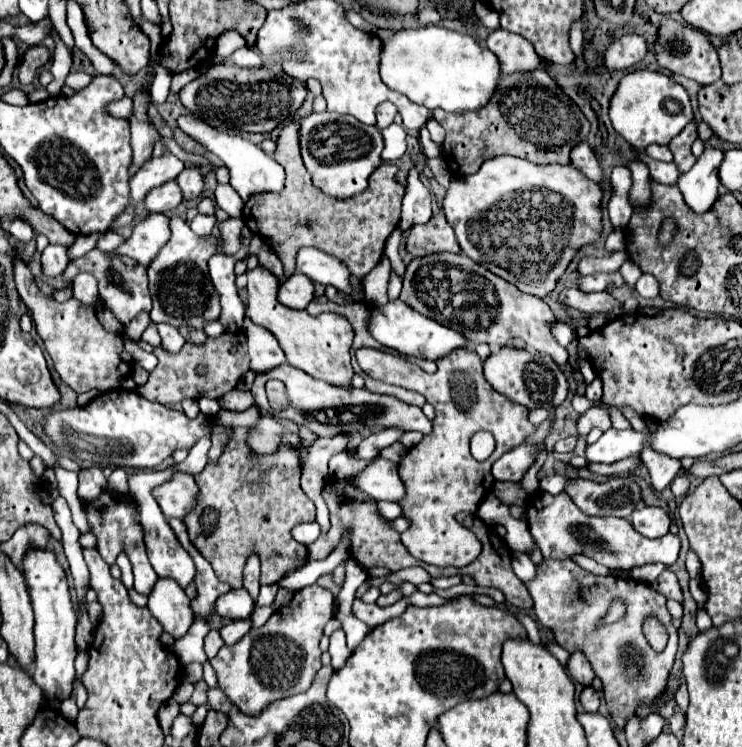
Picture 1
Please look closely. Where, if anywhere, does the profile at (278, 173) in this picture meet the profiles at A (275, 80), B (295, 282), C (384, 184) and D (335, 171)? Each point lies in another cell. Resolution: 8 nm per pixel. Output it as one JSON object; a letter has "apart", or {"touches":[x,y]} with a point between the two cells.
{"A":{"touches":[212,126]},"B":"apart","C":{"touches":[273,191]},"D":"apart"}

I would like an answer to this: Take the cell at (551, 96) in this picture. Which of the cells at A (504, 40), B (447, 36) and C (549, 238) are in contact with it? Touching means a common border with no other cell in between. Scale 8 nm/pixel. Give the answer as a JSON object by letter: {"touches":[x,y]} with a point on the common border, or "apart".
{"A":{"touches":[518,71]},"B":{"touches":[474,110]},"C":{"touches":[508,155]}}

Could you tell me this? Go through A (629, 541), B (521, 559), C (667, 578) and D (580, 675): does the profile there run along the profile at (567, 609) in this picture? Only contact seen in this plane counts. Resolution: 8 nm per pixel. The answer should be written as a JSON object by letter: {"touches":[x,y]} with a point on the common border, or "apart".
{"A":{"touches":[557,558]},"B":{"touches":[533,577]},"C":{"touches":[658,591]},"D":{"touches":[586,659]}}

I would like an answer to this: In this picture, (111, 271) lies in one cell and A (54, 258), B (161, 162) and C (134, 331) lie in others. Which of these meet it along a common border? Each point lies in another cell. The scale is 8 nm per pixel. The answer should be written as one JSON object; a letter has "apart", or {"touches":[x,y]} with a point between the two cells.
{"A":{"touches":[66,267]},"B":"apart","C":{"touches":[136,315]}}

